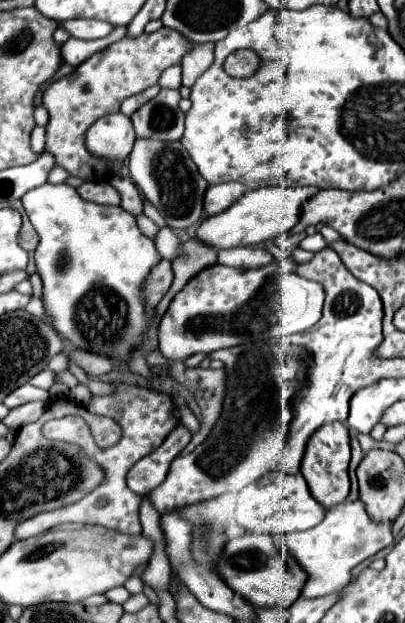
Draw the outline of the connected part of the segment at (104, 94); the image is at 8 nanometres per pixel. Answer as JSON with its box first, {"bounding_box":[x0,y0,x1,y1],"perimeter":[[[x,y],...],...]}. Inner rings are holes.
{"bounding_box":[42,29,194,181],"perimeter":[[[158,29],[156,33],[142,33],[140,37],[124,37],[122,41],[112,43],[100,53],[94,53],[82,65],[78,65],[70,75],[54,81],[42,93],[42,105],[50,113],[46,125],[46,151],[54,155],[58,167],[66,169],[74,177],[86,181],[98,181],[108,177],[108,163],[104,159],[92,157],[84,145],[86,129],[100,117],[116,113],[120,103],[158,83],[160,75],[172,67],[180,65],[184,55],[192,51],[194,45],[172,29]]]}

